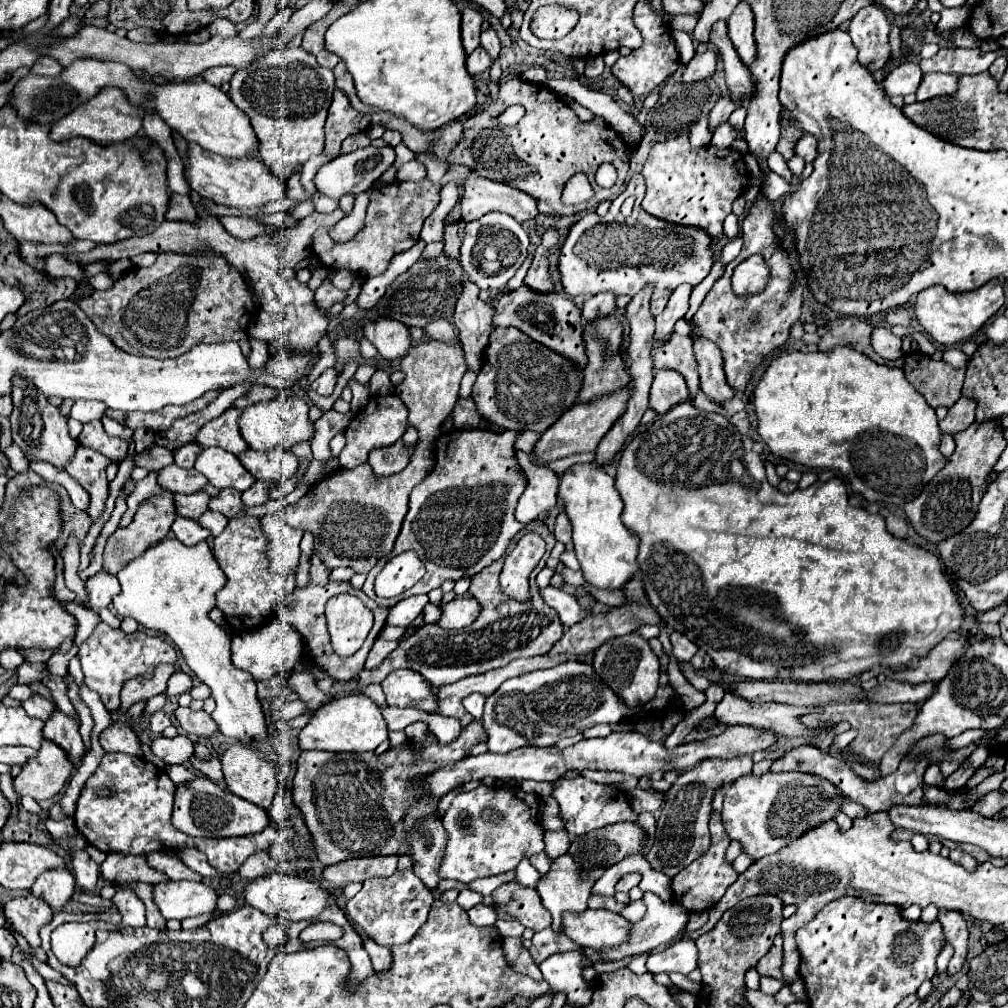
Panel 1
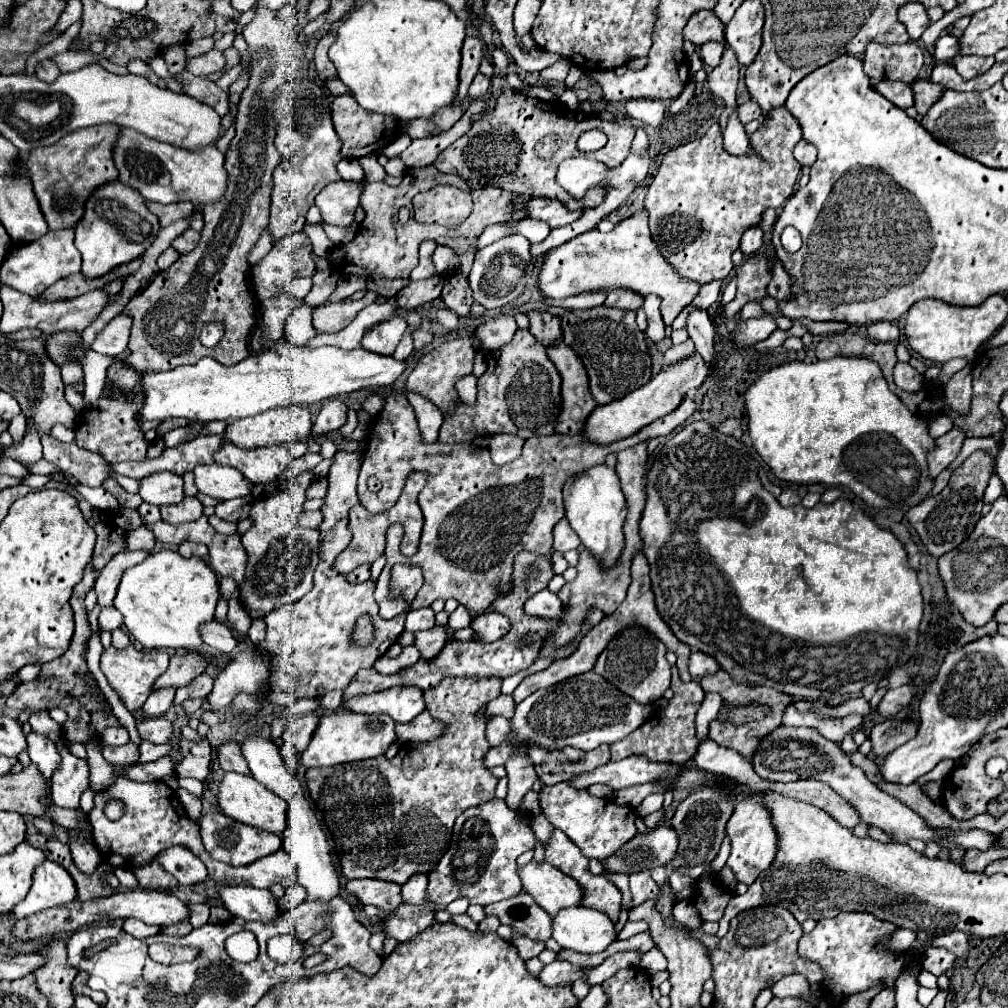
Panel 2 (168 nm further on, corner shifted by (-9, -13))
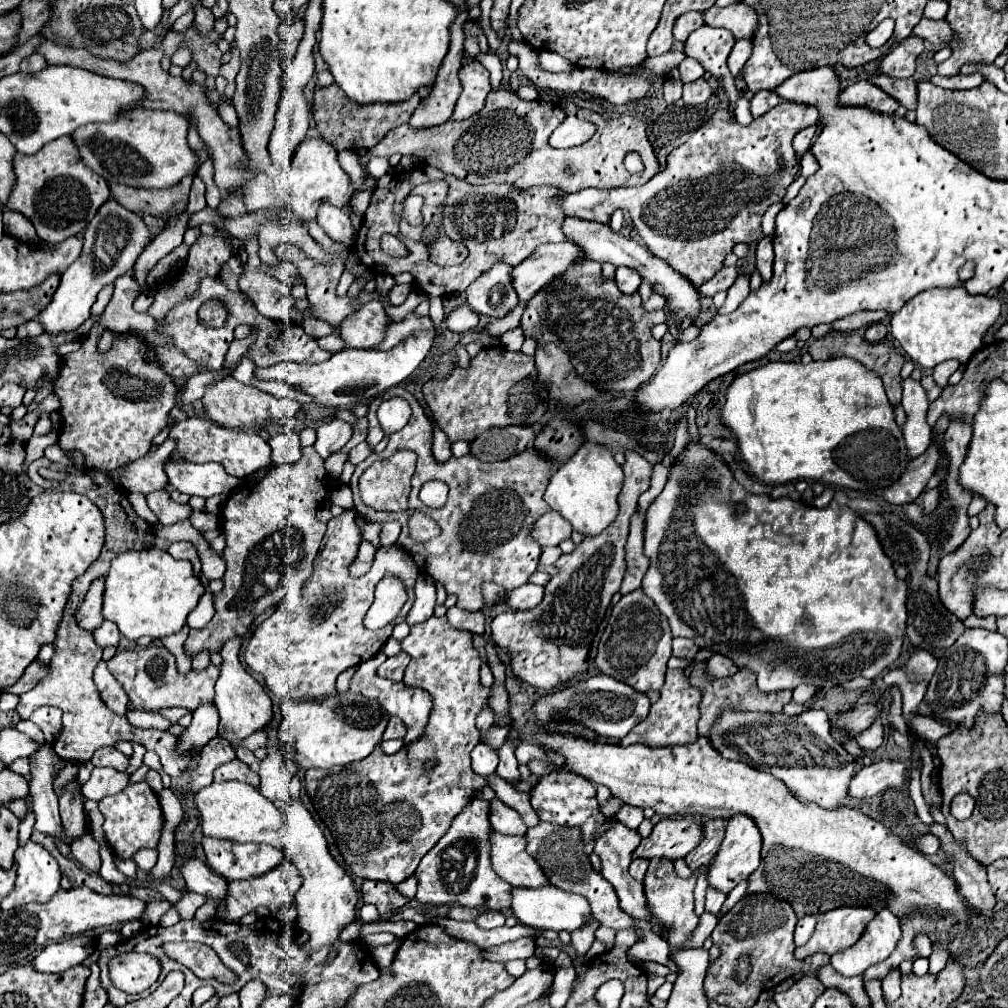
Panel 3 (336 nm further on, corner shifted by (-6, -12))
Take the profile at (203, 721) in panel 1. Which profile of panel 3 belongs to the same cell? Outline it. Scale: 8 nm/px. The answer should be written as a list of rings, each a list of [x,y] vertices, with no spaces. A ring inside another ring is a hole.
[[[234,759],[234,761],[228,761],[228,763],[220,765],[214,771],[214,781],[216,783],[242,781],[242,783],[248,783],[248,785],[254,785],[254,787],[258,787],[258,783],[260,783],[258,773],[254,769],[250,769],[248,765],[244,765],[240,759]]]

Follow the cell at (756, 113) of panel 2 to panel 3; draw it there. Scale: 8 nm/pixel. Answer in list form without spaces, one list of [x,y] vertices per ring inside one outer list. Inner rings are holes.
[[[760,91],[752,97],[750,103],[752,103],[752,107],[750,107],[752,117],[760,117],[760,115],[768,113],[772,107],[776,107],[780,103],[780,97],[774,91]]]

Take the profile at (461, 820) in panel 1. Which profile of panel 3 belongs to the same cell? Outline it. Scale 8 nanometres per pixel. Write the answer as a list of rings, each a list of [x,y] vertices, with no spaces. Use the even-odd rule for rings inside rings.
[[[472,799],[462,813],[454,819],[450,831],[438,841],[438,845],[420,861],[416,869],[418,893],[416,899],[422,905],[462,905],[462,907],[484,907],[484,905],[506,905],[488,907],[494,911],[506,911],[510,907],[512,885],[500,879],[490,865],[490,841],[488,841],[488,801]]]

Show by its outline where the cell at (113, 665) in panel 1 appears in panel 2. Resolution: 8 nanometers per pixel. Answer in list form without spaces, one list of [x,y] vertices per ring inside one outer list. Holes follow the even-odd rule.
[[[127,646],[123,650],[115,650],[115,648],[105,648],[101,654],[101,672],[105,674],[109,686],[121,696],[125,708],[131,714],[137,714],[141,710],[141,706],[145,704],[147,696],[151,694],[151,684],[153,680],[165,672],[165,668],[169,666],[169,654],[167,652],[159,652],[159,650],[135,650],[133,646]]]

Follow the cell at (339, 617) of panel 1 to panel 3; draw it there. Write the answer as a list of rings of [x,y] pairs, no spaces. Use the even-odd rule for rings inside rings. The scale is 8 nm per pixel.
[[[270,747],[268,757],[260,761],[260,793],[262,797],[270,799],[278,809],[286,807],[290,803],[288,783],[290,783],[290,771],[286,765],[286,755],[280,747]]]

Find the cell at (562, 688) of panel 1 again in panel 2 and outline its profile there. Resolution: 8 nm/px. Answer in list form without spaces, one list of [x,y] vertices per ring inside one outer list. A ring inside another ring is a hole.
[[[585,672],[555,686],[541,688],[531,696],[527,696],[523,702],[519,702],[511,718],[513,738],[509,740],[509,744],[491,748],[489,754],[485,756],[485,766],[493,768],[507,764],[509,758],[515,754],[515,746],[519,742],[525,744],[523,746],[525,754],[531,746],[545,750],[563,750],[567,746],[579,750],[593,750],[601,744],[613,744],[629,736],[641,724],[645,724],[645,720],[649,720],[651,714],[653,714],[653,706],[637,704],[633,698],[613,688],[595,672]]]

